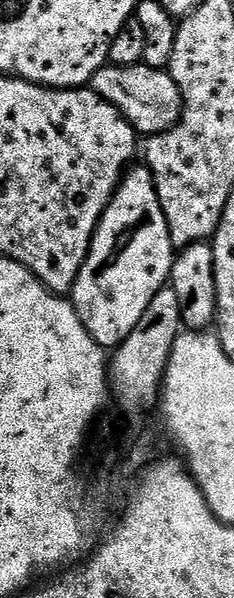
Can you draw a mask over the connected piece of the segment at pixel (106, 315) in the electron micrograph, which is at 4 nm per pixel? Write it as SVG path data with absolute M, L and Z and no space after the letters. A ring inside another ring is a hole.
M129 167L124 173L124 179L120 181L112 200L106 206L102 214L100 224L92 236L92 245L84 259L82 270L74 282L70 293L70 299L82 326L105 350L115 350L120 343L142 322L142 314L154 302L154 294L162 290L169 283L172 274L172 262L174 249L172 247L172 231L166 226L166 214L162 214L162 206L158 202L158 194L154 186L151 167Z

